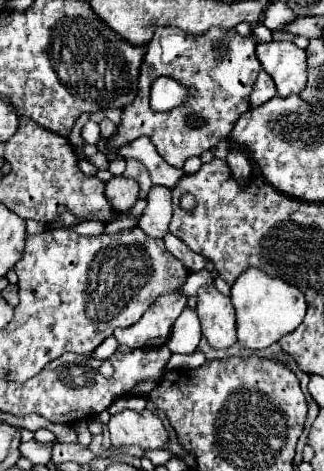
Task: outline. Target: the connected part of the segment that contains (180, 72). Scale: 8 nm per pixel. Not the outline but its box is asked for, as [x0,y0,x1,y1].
[106,27,260,169]

